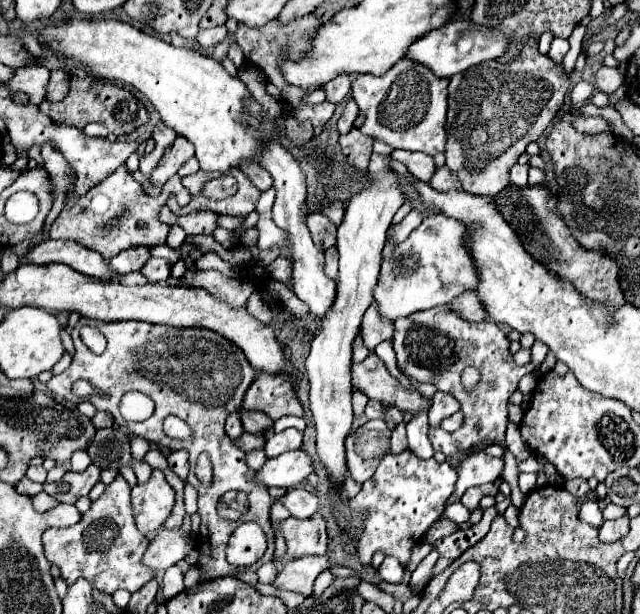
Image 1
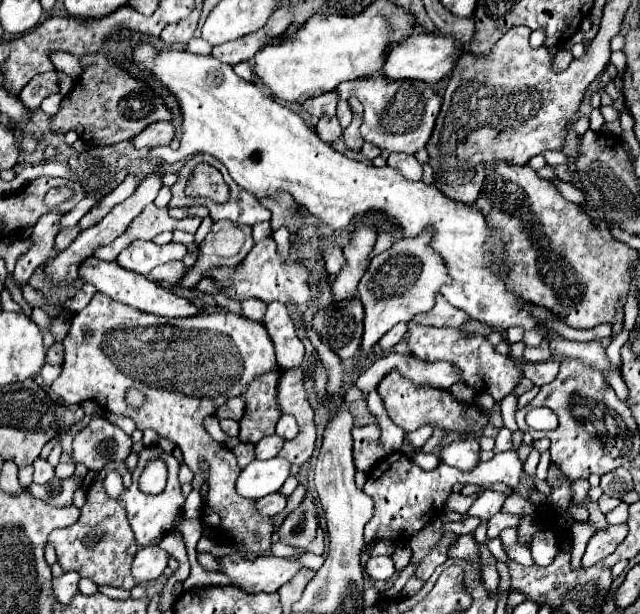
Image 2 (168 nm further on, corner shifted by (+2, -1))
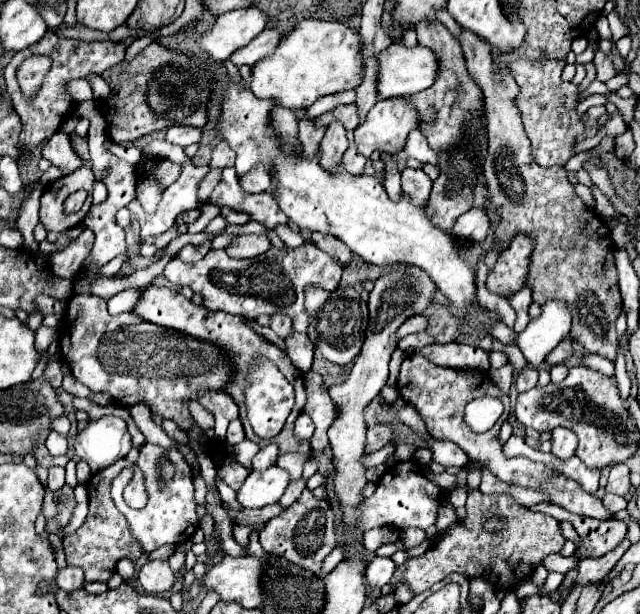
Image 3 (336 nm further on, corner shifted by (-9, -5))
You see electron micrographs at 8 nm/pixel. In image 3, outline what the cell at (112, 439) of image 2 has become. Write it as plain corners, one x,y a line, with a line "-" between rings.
118,416
90,420
74,442
76,454
86,460
92,472
100,472
124,458
132,448
126,422

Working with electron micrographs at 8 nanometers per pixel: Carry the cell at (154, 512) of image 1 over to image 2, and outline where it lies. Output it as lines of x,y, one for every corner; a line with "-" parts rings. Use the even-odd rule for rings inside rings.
151,446
151,448
145,448
145,450
139,454
139,464
137,464
137,468
135,468
135,472
133,472
133,484
129,486
129,490
123,487
122,478
116,470
109,473
104,479
103,486
105,490
107,490
107,494
113,496
113,498
121,498
121,504
123,504
125,510
127,510
127,518
129,518
129,524
131,524
131,528
133,528
133,532
135,532
135,538
137,538
137,544
139,544
139,546
149,546
149,544
157,542
159,538
163,538
163,536
171,530
175,516
181,512
185,498
183,498
183,494
181,494
181,484
179,484
179,480
177,480
177,472
179,472
179,462
177,462
171,454
165,454
159,446
-
155,458
161,458
161,460
167,464
169,478
167,478
165,490
163,490
161,494
151,496
151,494
143,494
143,492
139,490
139,476
141,476
141,472
143,472
143,468
147,466
147,462
151,462
151,460
155,460

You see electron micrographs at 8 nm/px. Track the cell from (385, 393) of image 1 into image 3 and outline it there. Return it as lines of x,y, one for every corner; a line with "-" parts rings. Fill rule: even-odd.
410,354
410,356
404,358
402,368
400,368
398,390
400,390
400,396
408,404
412,404
418,410
418,414
424,418
424,422
428,426
428,432
434,438
440,438
440,440
448,438
448,440
456,442
470,456
470,460
478,462
482,468
488,468
502,482
524,486
524,488
534,488
534,490
544,490
544,494
548,494
548,498
552,498
552,504
562,506
562,508
566,508
566,510
570,510
574,514
582,514
582,516
596,518
596,520
614,518
614,514
610,514
602,506
602,500
596,494
584,492
582,486
576,480
570,480
564,474
554,472
554,468
544,466
540,462
532,462
532,460
528,460
524,456
516,456
516,458
504,456
498,432
500,432
502,422
510,414
510,398
508,398
508,394
502,394
502,390
498,386
494,386
488,372
482,372
482,370
454,370
454,368
446,368
446,366
436,366
436,364
432,364
428,358
424,358
420,354
-
486,394
500,398
506,408
504,408
504,414
500,416
500,420
488,432
476,434
464,422
464,408
466,408
466,404
470,400
486,396

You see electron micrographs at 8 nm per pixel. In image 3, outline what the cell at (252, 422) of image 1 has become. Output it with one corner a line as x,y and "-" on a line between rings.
200,390
198,402
214,414
214,418
216,418
216,426
214,426
216,438
224,440
228,422
238,418
238,406
234,404
234,400
220,390

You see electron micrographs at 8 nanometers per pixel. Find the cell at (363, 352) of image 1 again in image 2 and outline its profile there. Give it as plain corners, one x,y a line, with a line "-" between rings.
359,300
329,304
319,308
313,318
313,328
321,340
341,358
353,358
361,350
363,306

